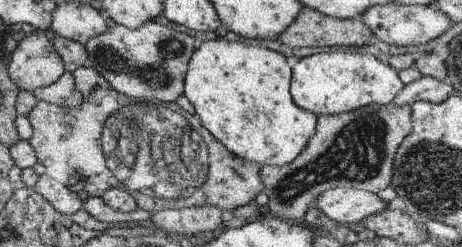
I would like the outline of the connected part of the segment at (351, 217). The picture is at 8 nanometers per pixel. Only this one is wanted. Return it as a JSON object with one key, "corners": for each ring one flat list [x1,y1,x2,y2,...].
{"corners":[[336,187,323,192,314,206,341,225,347,225,363,222,368,216,386,209,388,203,381,201,376,193,367,190]]}

